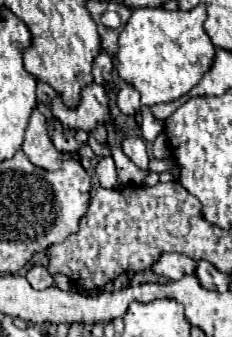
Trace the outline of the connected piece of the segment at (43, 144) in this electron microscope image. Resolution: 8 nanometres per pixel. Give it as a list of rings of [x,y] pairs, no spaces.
[[[34,110],[30,124],[26,128],[26,136],[24,136],[24,144],[22,150],[26,154],[26,158],[36,164],[38,168],[44,170],[58,170],[58,160],[60,160],[60,152],[54,148],[54,144],[48,138],[48,128],[46,128],[46,118]]]

